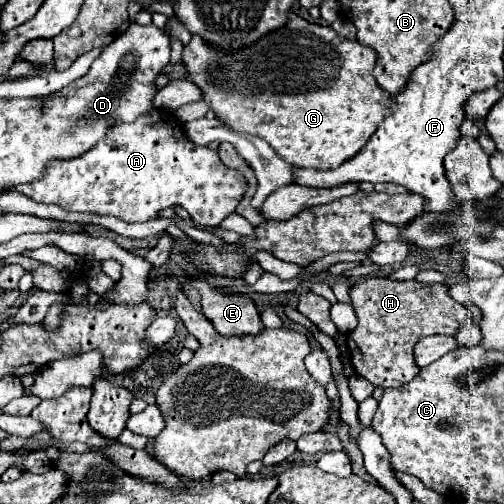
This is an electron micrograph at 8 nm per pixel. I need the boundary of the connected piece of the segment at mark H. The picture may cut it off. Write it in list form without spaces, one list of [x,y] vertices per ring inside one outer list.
[[[370,275],[356,281],[350,291],[358,327],[346,335],[350,361],[358,375],[374,387],[388,389],[412,381],[420,367],[414,363],[414,345],[430,335],[456,335],[468,321],[468,309],[448,295],[448,285],[424,285],[418,281],[394,281]]]

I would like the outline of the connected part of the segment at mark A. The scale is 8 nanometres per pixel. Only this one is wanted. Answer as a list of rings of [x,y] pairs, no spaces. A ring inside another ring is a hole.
[[[154,111],[152,115],[148,115],[148,119],[112,127],[112,131],[108,131],[108,135],[100,143],[96,143],[96,147],[80,155],[80,159],[70,159],[68,163],[52,163],[48,177],[22,185],[16,191],[40,203],[54,203],[66,211],[112,215],[126,223],[154,221],[160,217],[162,209],[182,205],[196,223],[216,227],[224,217],[236,211],[236,205],[246,191],[246,179],[236,169],[226,167],[220,161],[216,149],[192,143],[184,135],[180,123],[168,123],[168,115]]]

